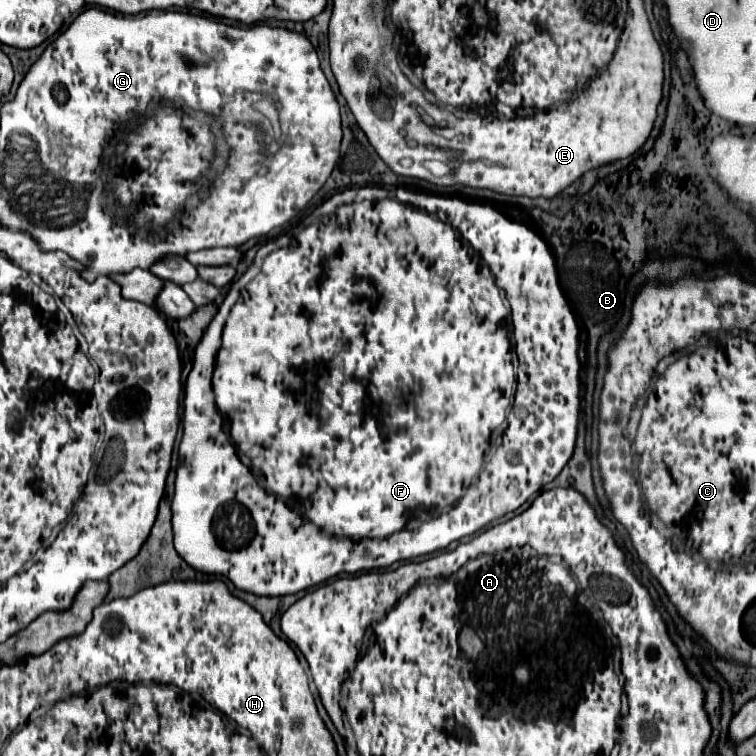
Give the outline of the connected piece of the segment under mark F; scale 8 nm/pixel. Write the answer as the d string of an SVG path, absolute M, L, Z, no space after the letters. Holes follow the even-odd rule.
M397 189L397 191L393 191L393 193L391 193L391 195L393 195L393 197L395 197L395 199L403 199L403 203L415 203L415 207L411 207L411 205L403 205L403 203L399 203L399 201L395 201L395 199L381 199L381 201L349 201L349 195L347 195L347 193L345 193L345 191L343 191L343 193L337 193L337 195L333 195L333 197L331 197L331 199L327 199L327 201L325 201L325 203L323 203L323 205L319 205L319 207L317 207L317 209L315 209L315 211L313 211L313 213L311 213L311 215L309 215L309 217L307 217L307 219L305 219L305 221L303 221L303 227L299 227L299 231L297 231L297 233L291 233L291 239L289 239L289 245L285 245L285 247L279 247L279 249L277 249L277 251L273 251L273 253L269 253L269 255L267 255L267 257L265 257L265 261L263 261L263 267L261 267L261 271L259 271L259 273L257 273L257 275L255 275L255 277L253 277L253 281L249 281L249 283L247 283L247 285L245 285L245 287L243 287L243 289L241 289L241 291L239 291L239 299L237 299L237 303L235 303L235 305L233 305L233 307L231 307L231 311L229 311L229 317L227 317L227 321L225 321L225 327L223 327L223 341L221 341L221 347L219 347L219 349L217 349L217 355L215 355L215 327L219 327L219 315L215 315L215 319L213 319L213 321L211 321L211 325L209 325L209 327L207 327L207 329L205 329L205 333L203 333L203 337L201 337L201 341L199 341L199 345L197 345L197 349L195 349L195 355L193 355L193 359L205 359L205 355L209 355L209 353L211 353L211 355L213 355L213 357L215 357L215 367L213 367L213 375L209 375L209 383L185 383L185 384L184 384L184 394L185 394L185 395L184 395L184 397L183 397L183 421L181 421L181 425L183 425L183 437L181 437L181 443L179 443L179 463L181 463L181 465L179 465L179 467L177 467L177 479L175 479L175 497L173 497L173 499L172 499L172 502L171 502L171 510L172 510L172 531L173 531L173 535L175 535L175 549L177 549L177 553L179 553L179 555L181 555L181 557L183 557L183 559L185 559L185 561L187 561L187 563L189 563L189 565L191 565L191 567L193 567L193 569L197 569L197 571L201 571L201 573L217 573L217 575L225 575L225 577L227 577L227 579L231 579L231 581L233 581L233 585L235 585L235 587L239 587L239 589L243 589L243 591L251 591L251 593L255 593L255 595L265 595L265 597L281 597L281 595L289 595L289 593L299 593L299 591L305 591L305 589L309 589L309 587L315 587L315 585L321 585L321 583L325 583L325 581L327 581L327 579L331 579L331 577L337 577L337 575L341 575L341 573L357 573L357 571L369 571L369 569L379 569L379 567L389 567L389 565L391 565L391 563L395 563L395 561L407 561L407 559L415 559L415 557L421 557L421 555L429 555L429 553L435 553L435 551L441 551L441 549L445 549L445 547L447 547L447 545L451 545L451 543L453 543L453 541L459 541L459 539L461 539L461 537L469 537L469 535L475 535L475 533L477 533L477 531L481 531L481 529L483 529L483 527L487 527L487 525L489 525L489 523L491 523L491 521L495 521L495 519L501 519L501 517L505 517L505 515L507 515L507 513L513 513L513 511L515 511L515 509L519 509L519 507L521 507L521 505L523 505L523 503L525 503L525 501L527 501L527 499L529 499L529 497L531 497L531 495L535 495L535 493L537 493L537 491L539 491L539 489L541 489L541 487L543 487L543 485L547 485L547 483L551 483L551 481L553 481L553 479L555 479L555 477L557 477L557 475L559 475L559 473L561 473L561 469L563 469L563 467L565 467L565 465L567 465L567 463L569 463L569 459L571 459L571 455L573 455L573 451L575 451L575 443L577 443L577 425L579 425L579 405L581 405L581 399L579 399L579 391L581 391L581 363L579 363L579 349L578 349L578 335L579 335L579 332L578 332L578 329L577 329L577 323L575 323L575 319L574 319L574 317L573 317L573 314L572 314L572 313L571 313L571 309L569 309L569 305L568 305L568 303L565 303L565 301L567 301L567 299L565 299L565 297L563 297L563 291L561 291L561 287L559 287L559 279L557 279L557 269L555 269L555 259L553 259L553 255L551 255L551 251L549 251L549 247L547 247L547 243L545 243L545 241L543 241L543 239L541 239L541 237L539 237L539 235L537 235L537 233L533 233L533 231L531 231L531 229L529 229L529 227L525 227L525 225L523 225L523 223L517 223L517 221L509 221L509 219L507 219L507 217L503 217L503 215L501 215L501 213L499 213L499 211L497 211L497 209L493 209L493 207L491 207L491 205L481 205L481 203L467 203L467 201L461 201L461 199L457 199L457 197L439 197L439 195L427 195L427 193L413 193L413 191L407 191L407 189ZM453 227L455 227L455 229L457 229L457 231L459 231L459 233L461 233L461 235L463 235L463 237L465 237L465 239L467 239L467 241L469 241L469 243L471 243L471 245L473 245L473 247L475 247L475 251L479 251L479 255L483 255L483 261L485 261L485 263L487 263L487 265L489 265L489 267L491 267L491 271L495 271L495 277L493 277L493 273L491 273L491 271L489 271L489 267L487 267L487 265L485 265L485 263L483 263L483 261L481 261L481 257L479 257L479 255L477 255L477 253L475 253L475 251L473 251L473 249L471 249L471 247L469 247L469 245L467 245L467 243L465 243L465 241L463 241L463 239L461 239L461 237L459 237L459 233L457 233L457 231L455 231L455 229L453 229ZM495 279L497 279L497 283L499 283L499 287L501 287L501 291L503 291L503 293L505 293L505 297L507 297L507 301L508 301L508 302L509 302L509 306L510 306L510 309L511 309L511 315L509 315L509 311L507 311L507 307L505 307L505 305L503 305L503 299L501 299L501 291L499 291L499 287L497 287L497 285L495 285ZM513 337L514 337L514 349L515 349L515 353L516 353L516 354L517 354L517 357L518 357L518 360L519 360L519 383L517 383L517 391L519 391L519 395L521 395L521 397L517 397L517 401L515 401L515 403L513 403L513 395L515 395L515 371L513 371ZM505 419L507 419L507 421L509 421L509 427L507 427L507 431L505 431L505 433L503 433L503 443L501 443L501 445L499 445L499 447L497 447L497 449L495 449L495 453L493 453L493 455L491 455L491 459L489 459L489 461L487 461L487 463L485 463L485 451L487 451L487 449L489 449L489 447L491 447L491 433L493 433L493 431L495 431L495 429L497 429L497 427L499 427L499 425L501 425L501 423L503 423L503 421L505 421ZM431 507L441 507L441 509L445 509L445 507L447 507L447 509L445 509L445 513L441 513L441 515L437 515L437 517L427 517L427 519L425 519L425 521L423 521L423 517L419 517L419 511L427 511L427 513L429 513L429 511L431 511Z

